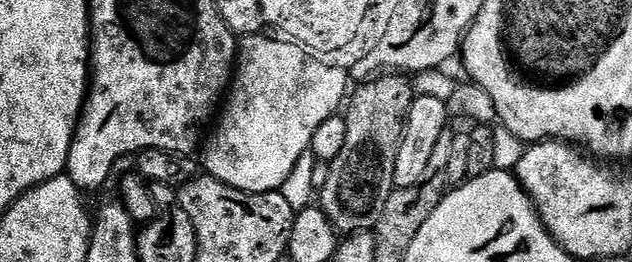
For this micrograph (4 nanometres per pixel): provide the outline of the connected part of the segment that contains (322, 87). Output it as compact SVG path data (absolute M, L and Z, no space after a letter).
M265 33L248 34L237 43L236 69L224 98L222 123L218 126L218 134L211 133L205 139L200 157L205 173L232 188L253 194L282 189L284 180L288 180L292 168L296 168L296 160L308 153L316 128L339 113L348 94L347 71L324 64L321 58L293 40L266 37Z

